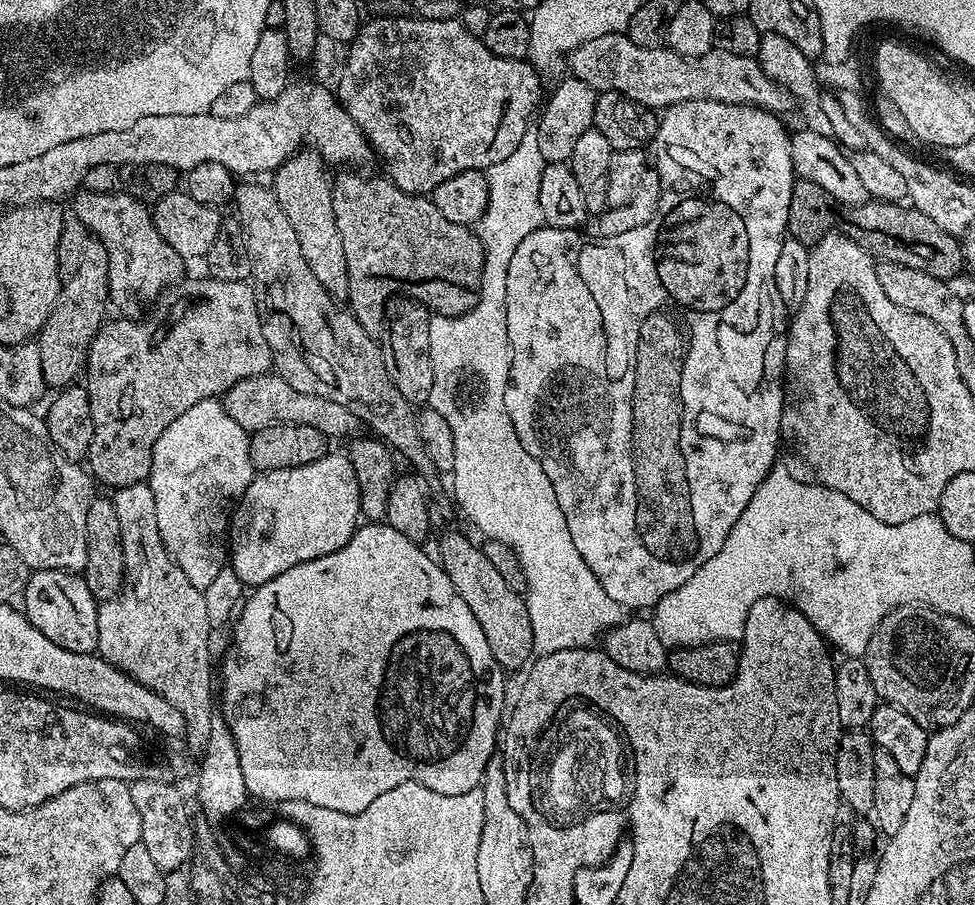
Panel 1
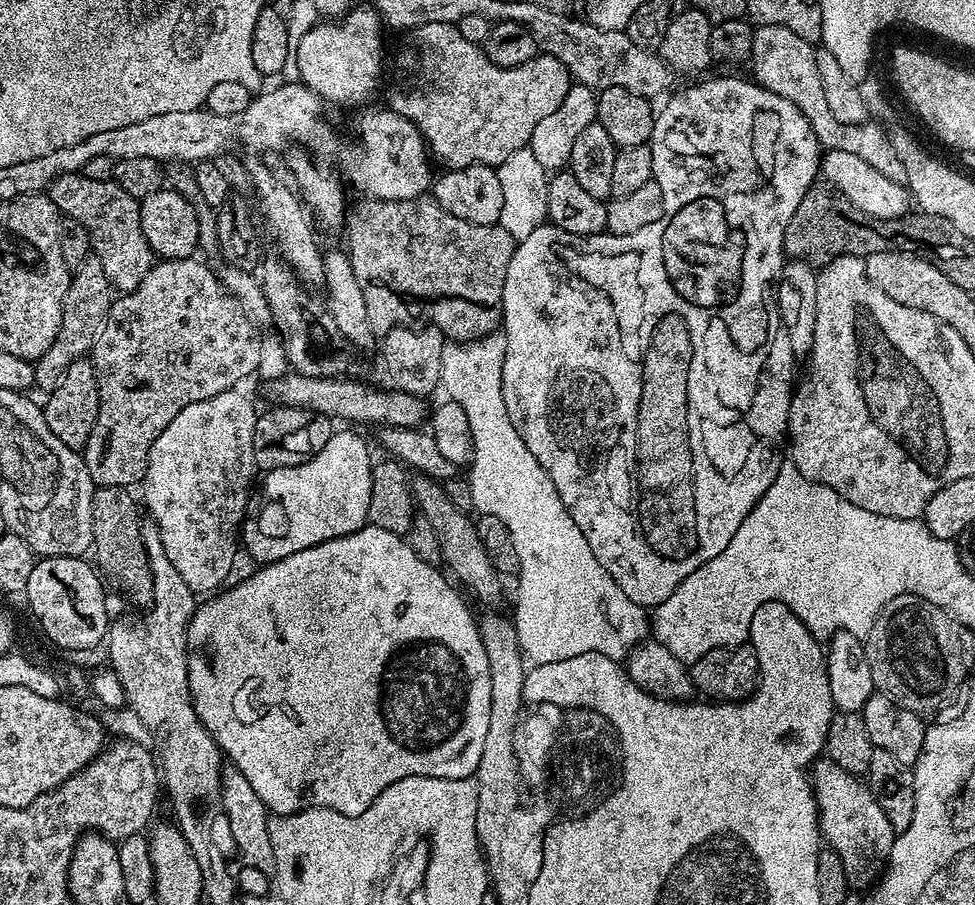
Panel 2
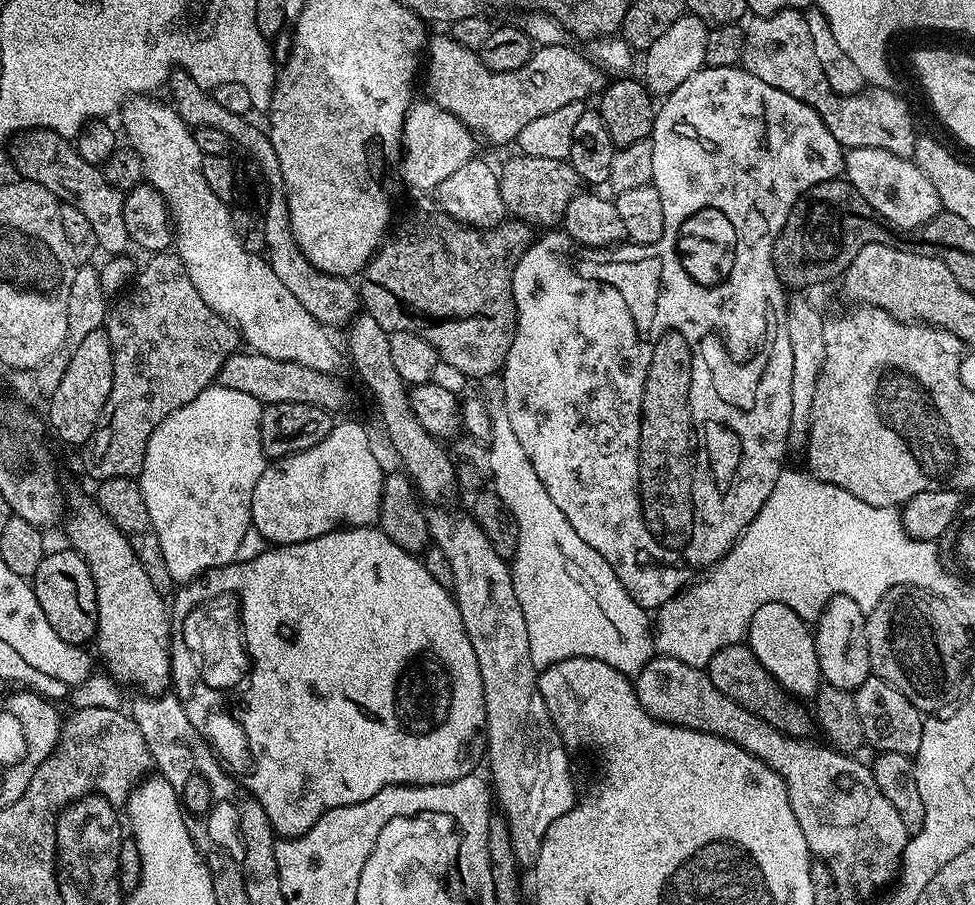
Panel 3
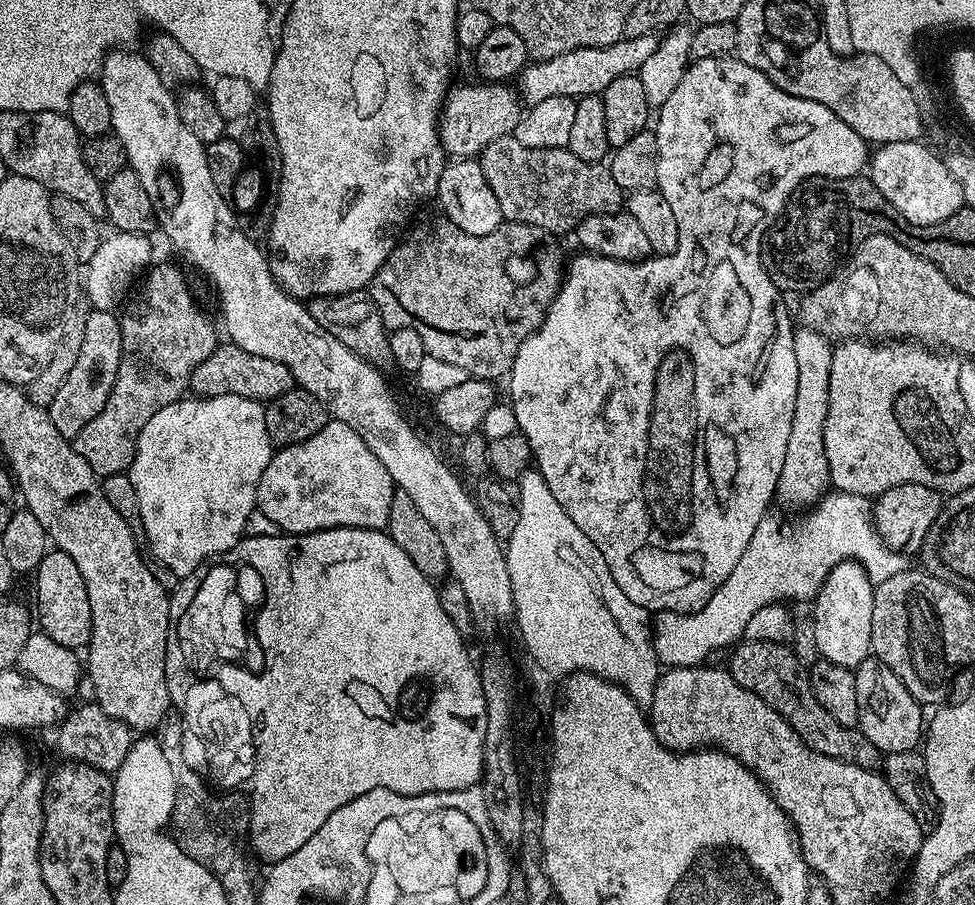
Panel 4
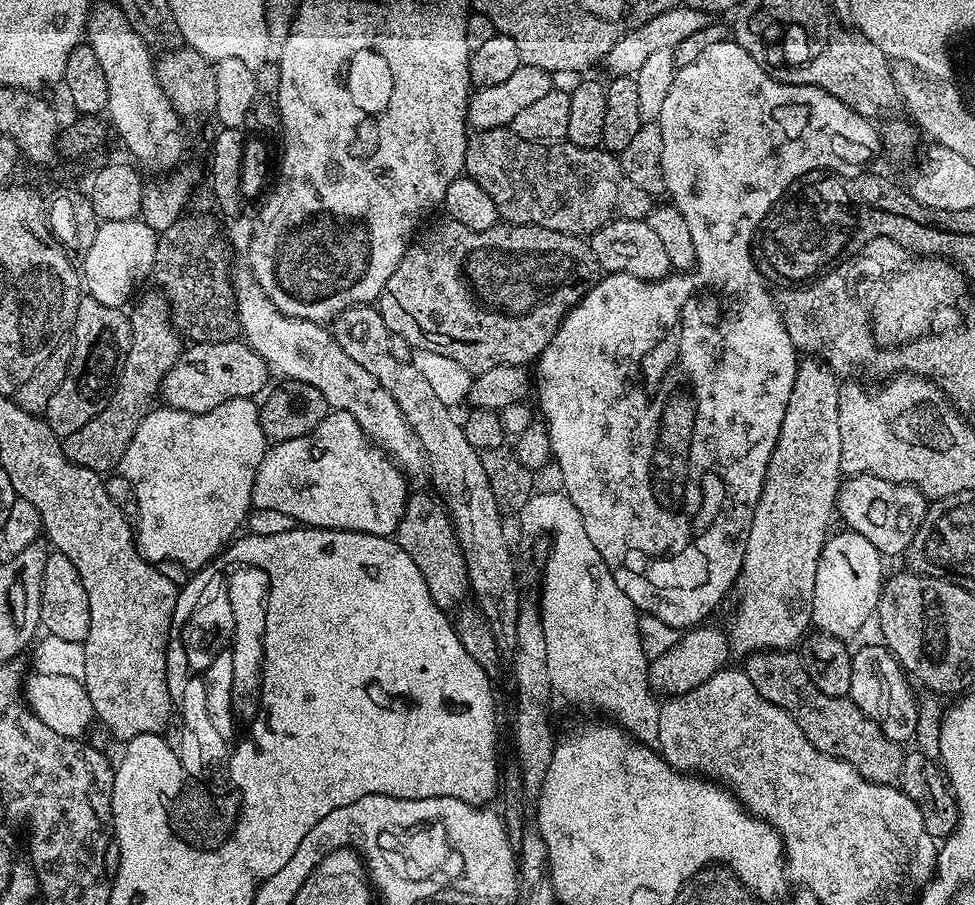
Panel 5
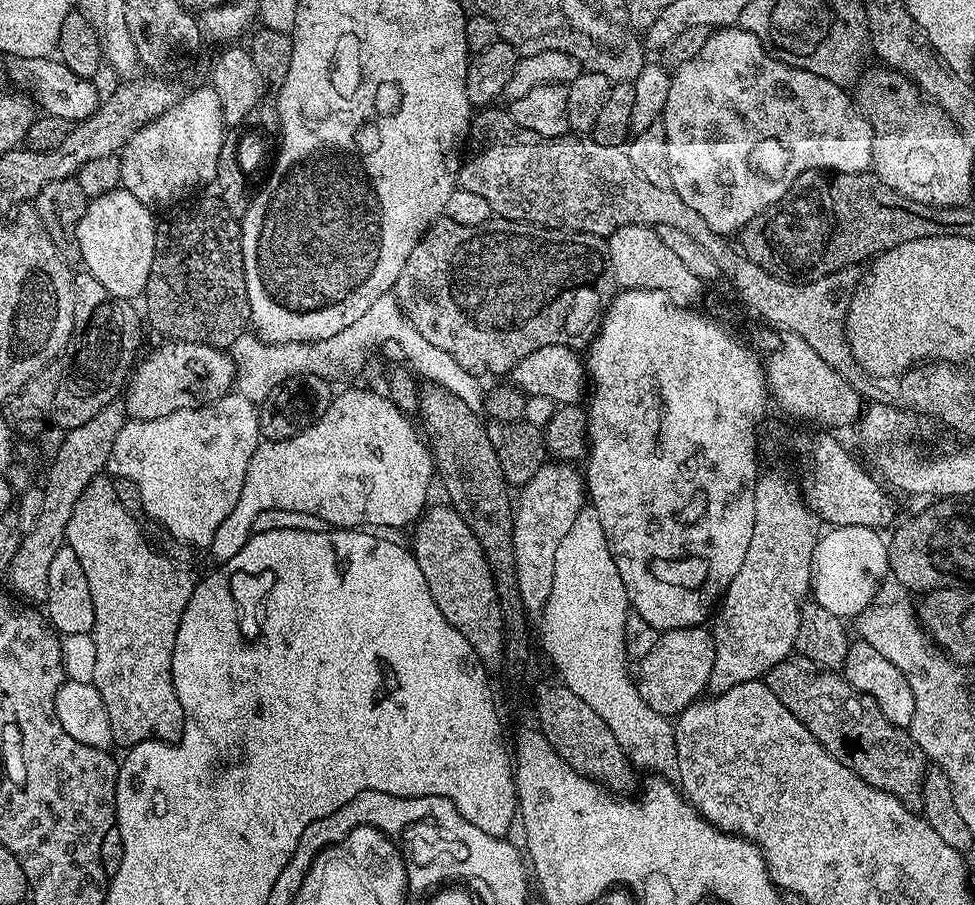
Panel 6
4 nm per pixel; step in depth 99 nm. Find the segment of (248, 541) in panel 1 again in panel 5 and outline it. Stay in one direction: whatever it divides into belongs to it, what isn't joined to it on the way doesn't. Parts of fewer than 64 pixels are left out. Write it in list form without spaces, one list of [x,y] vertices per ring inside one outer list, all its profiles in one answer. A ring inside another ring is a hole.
[[[329,411],[328,416],[310,434],[302,438],[273,443],[265,452],[254,474],[252,508],[279,510],[309,528],[333,528],[339,532],[365,532],[391,537],[404,513],[410,487],[399,464],[365,436],[354,418],[345,412]]]

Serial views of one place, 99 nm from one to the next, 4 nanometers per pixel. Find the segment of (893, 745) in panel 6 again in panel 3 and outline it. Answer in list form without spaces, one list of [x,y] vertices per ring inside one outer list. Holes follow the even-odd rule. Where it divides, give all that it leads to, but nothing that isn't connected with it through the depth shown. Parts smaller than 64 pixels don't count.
[[[747,643],[731,644],[718,650],[718,654],[710,658],[706,671],[710,682],[714,682],[714,686],[722,690],[722,694],[726,694],[734,702],[738,702],[746,710],[750,710],[755,716],[760,716],[786,735],[808,738],[811,737],[808,735],[811,734],[812,728],[814,732],[813,713],[809,709],[807,712],[800,705],[803,703],[799,699],[793,698],[777,684],[771,672],[764,668]]]

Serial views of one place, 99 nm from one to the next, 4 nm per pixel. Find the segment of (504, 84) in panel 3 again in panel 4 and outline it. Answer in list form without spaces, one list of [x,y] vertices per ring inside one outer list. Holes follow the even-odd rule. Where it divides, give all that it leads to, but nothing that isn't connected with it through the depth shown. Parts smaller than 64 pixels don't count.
[[[651,32],[641,36],[624,36],[610,46],[579,48],[566,54],[558,54],[558,58],[537,60],[529,63],[520,73],[518,95],[528,106],[543,102],[546,98],[600,96],[606,90],[606,86],[614,82],[614,78],[639,73],[642,62],[646,62],[646,58],[650,58],[650,54],[654,54],[659,45],[660,36]]]

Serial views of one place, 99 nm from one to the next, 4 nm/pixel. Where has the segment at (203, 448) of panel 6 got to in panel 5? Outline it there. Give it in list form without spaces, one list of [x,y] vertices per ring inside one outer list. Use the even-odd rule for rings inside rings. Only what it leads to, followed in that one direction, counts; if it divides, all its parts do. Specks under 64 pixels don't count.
[[[234,398],[230,402],[222,402],[222,406],[214,406],[214,410],[209,412],[153,407],[146,418],[142,418],[138,430],[134,430],[134,438],[130,438],[130,446],[126,446],[126,454],[122,454],[118,465],[119,475],[134,486],[134,528],[138,533],[136,549],[140,551],[141,558],[157,566],[164,566],[169,560],[172,564],[192,568],[188,570],[199,570],[216,559],[245,527],[252,508],[254,474],[269,447],[270,441],[264,436],[255,399]]]

